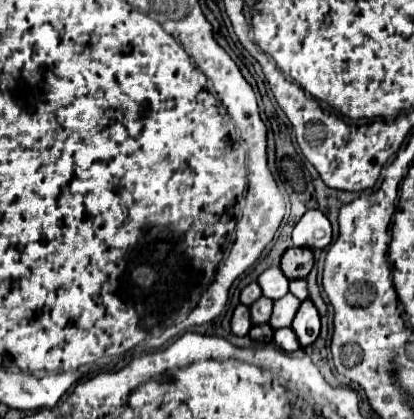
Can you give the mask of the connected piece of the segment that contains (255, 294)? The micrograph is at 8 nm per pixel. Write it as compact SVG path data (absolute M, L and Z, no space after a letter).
M249 283L243 291L241 291L241 303L243 305L251 305L253 301L257 301L261 297L261 287L257 283Z

